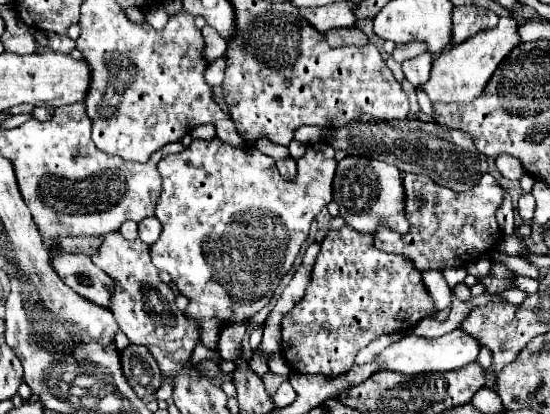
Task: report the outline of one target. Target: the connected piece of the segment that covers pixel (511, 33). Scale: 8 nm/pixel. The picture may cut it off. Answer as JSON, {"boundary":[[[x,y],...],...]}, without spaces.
{"boundary":[[[501,17],[497,27],[487,29],[485,33],[477,33],[469,41],[463,41],[461,45],[453,45],[447,51],[439,53],[433,61],[429,81],[425,85],[419,85],[419,89],[425,91],[431,101],[471,103],[483,93],[487,81],[491,79],[503,57],[519,43],[521,41],[517,35],[517,21],[513,17]]]}

